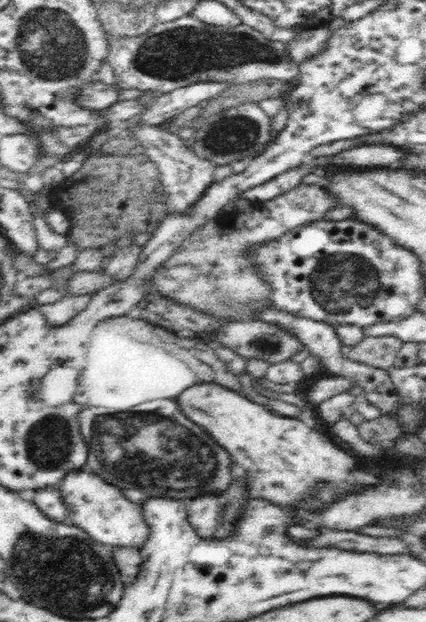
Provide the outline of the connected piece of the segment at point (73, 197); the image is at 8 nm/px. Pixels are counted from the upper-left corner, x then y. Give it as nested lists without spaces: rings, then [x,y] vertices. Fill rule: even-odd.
[[[98,153],[92,159],[92,164],[96,167],[96,177],[68,177],[59,188],[47,189],[47,197],[49,203],[46,206],[47,211],[60,211],[68,217],[70,221],[70,231],[65,235],[67,244],[74,244],[79,250],[87,248],[106,249],[115,241],[118,241],[125,234],[137,234],[140,232],[152,233],[170,213],[169,206],[164,201],[155,198],[156,190],[162,185],[159,176],[158,166],[145,155],[129,156],[129,155],[106,155]]]

